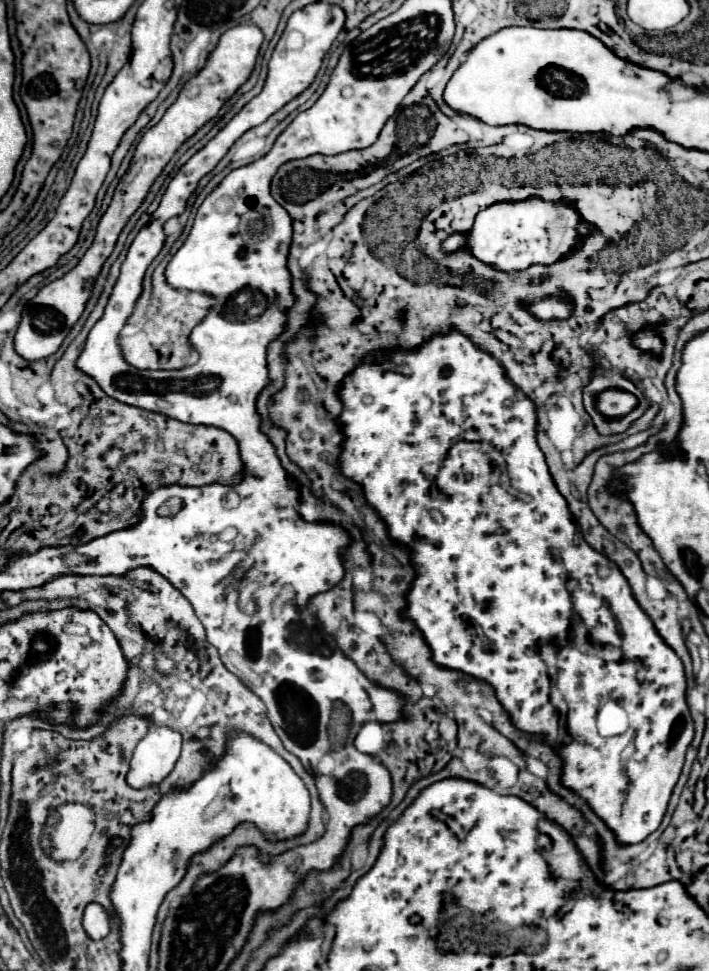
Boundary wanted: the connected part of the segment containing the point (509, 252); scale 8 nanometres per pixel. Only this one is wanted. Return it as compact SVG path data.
M530 197L528 201L522 201L522 203L496 203L484 211L480 211L476 215L474 229L468 235L450 235L442 247L446 253L456 251L458 247L468 247L480 261L490 263L502 271L514 271L514 269L526 269L532 263L542 263L542 265L554 263L564 253L574 249L580 243L580 239L586 237L588 229L590 229L590 225L582 223L578 213L574 209L570 209L568 205L548 203L548 201L542 201L538 197Z

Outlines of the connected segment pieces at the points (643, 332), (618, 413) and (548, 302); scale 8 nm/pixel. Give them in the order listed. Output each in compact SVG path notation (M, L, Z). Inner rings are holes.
M646 325L642 329L638 329L634 335L630 335L630 341L636 349L640 349L642 353L648 353L656 359L662 359L662 333L656 325Z
M612 387L594 395L594 407L606 421L616 421L636 409L638 397L624 389Z
M542 299L530 307L532 315L538 319L566 319L572 313L572 305L558 299Z

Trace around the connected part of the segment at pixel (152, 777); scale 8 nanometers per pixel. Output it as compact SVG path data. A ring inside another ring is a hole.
M152 727L136 745L126 783L134 789L152 787L170 775L180 757L182 737L170 727Z

